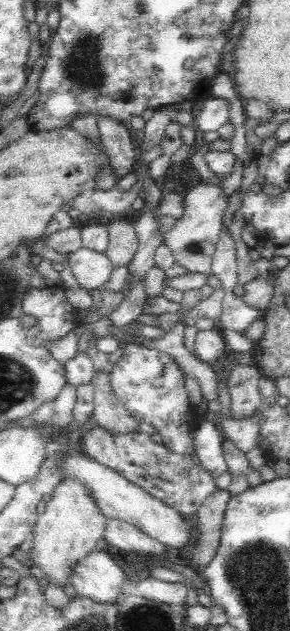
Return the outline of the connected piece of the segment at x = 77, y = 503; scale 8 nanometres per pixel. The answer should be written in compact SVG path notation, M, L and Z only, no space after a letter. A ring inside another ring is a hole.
M77 480L60 483L52 493L46 510L38 516L31 532L31 547L25 554L25 563L29 563L31 568L39 568L53 587L64 590L73 580L76 564L95 550L95 544L102 539L105 526L106 519L83 484Z

